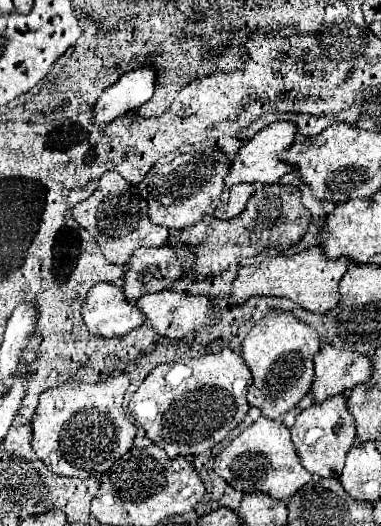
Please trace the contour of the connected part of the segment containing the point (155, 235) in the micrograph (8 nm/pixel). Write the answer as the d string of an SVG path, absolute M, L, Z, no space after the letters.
M106 171L100 177L96 191L82 203L72 209L72 217L78 221L82 229L86 229L102 249L104 257L110 263L124 265L126 257L138 247L162 247L166 245L168 229L150 223L146 217L146 201L138 193L130 193L132 185L124 181L118 173Z

